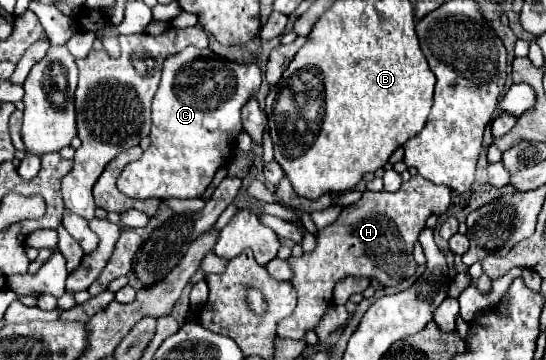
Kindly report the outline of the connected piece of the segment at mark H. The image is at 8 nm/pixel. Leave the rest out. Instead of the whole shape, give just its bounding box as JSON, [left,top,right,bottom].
[278,176,452,340]

